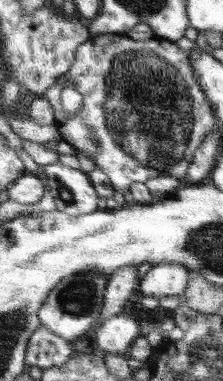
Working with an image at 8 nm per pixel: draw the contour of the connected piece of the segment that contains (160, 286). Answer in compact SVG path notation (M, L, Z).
M161 263L153 265L140 278L139 286L142 296L153 296L159 299L163 296L177 294L183 296L189 278L189 270L181 263Z

